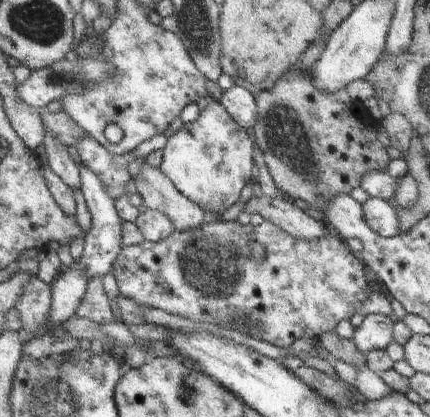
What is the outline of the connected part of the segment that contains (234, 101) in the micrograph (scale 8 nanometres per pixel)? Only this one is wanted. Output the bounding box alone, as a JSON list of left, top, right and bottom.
[217,85,257,131]

